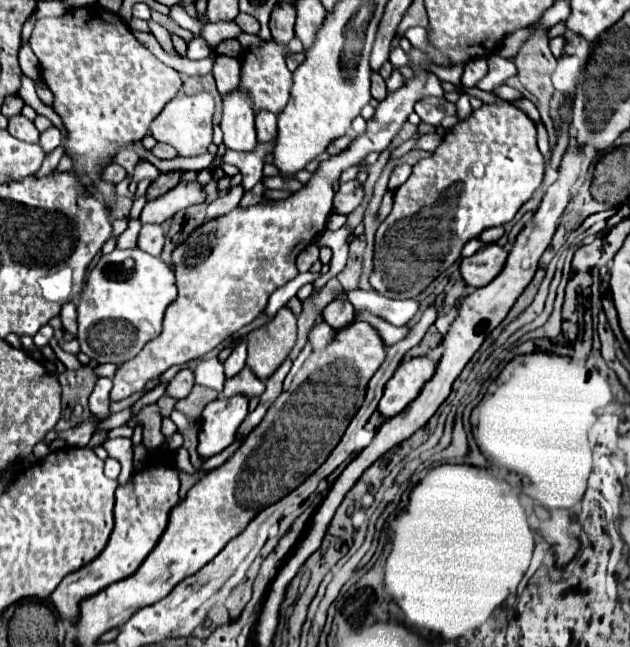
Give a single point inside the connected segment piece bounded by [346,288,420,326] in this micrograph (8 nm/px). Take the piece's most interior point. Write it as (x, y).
(398, 312)

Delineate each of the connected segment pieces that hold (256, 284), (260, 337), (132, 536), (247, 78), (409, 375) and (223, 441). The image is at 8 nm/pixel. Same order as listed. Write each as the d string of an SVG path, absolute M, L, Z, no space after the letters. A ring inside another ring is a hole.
M412 48L408 58L416 78L406 80L400 90L390 92L386 100L378 104L374 120L368 122L368 132L358 136L342 154L322 162L320 170L306 188L294 192L286 200L262 200L246 210L236 208L224 218L210 220L194 230L188 242L174 250L172 266L176 274L178 298L166 310L162 334L150 340L136 358L118 368L114 376L112 402L140 392L148 380L164 374L170 366L186 364L216 348L236 330L250 324L264 310L270 294L298 274L296 256L324 232L332 212L332 184L338 182L342 170L358 164L370 152L386 150L420 98L442 96L440 80L418 66L426 60L426 54Z
M282 308L270 324L248 334L248 368L260 378L270 378L296 344L296 316Z
M146 464L144 470L132 474L126 486L118 486L116 490L116 508L114 508L114 530L106 544L106 550L90 564L76 570L76 574L68 574L60 586L48 596L48 602L54 604L58 614L70 622L74 622L80 614L80 602L104 590L106 586L132 576L138 566L146 560L152 548L158 544L160 536L166 530L170 510L180 502L178 498L178 470L172 464Z
M294 37L288 44L280 44L276 40L266 40L260 46L252 46L242 50L242 80L240 88L250 94L254 114L268 110L274 114L280 114L290 98L292 88L292 72L286 68L286 58L290 54L303 52L304 48L298 38Z
M420 356L408 358L400 364L390 384L386 384L382 402L378 404L378 412L386 418L400 414L412 400L418 398L424 384L434 376L438 366L438 358Z
M218 398L210 402L198 420L198 454L208 460L234 442L238 426L248 414L248 398Z

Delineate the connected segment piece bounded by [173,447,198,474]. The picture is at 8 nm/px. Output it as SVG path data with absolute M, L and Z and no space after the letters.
M184 447L179 448L175 452L173 455L173 461L180 471L190 474L198 472L198 470L191 465L189 452Z

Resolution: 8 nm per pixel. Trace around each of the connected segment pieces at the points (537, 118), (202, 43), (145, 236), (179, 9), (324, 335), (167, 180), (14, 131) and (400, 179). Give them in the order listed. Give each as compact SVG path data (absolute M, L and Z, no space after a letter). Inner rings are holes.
M521 98L512 102L516 107L520 108L524 113L526 113L535 123L542 122L540 113L537 107L528 99Z
M194 36L192 42L188 44L188 58L190 60L200 60L200 58L208 58L212 54L213 49L202 36Z
M142 224L142 230L138 234L138 248L140 250L144 250L152 256L160 256L164 240L166 240L166 234L160 224Z
M181 5L172 6L169 16L182 28L191 31L194 35L199 35L203 25L196 19L190 17Z
M322 322L320 326L312 326L312 330L308 332L308 340L312 342L312 348L314 350L320 350L322 346L328 346L334 338L336 330L330 328L326 322Z
M180 170L160 174L160 176L150 184L150 188L148 188L148 192L146 192L146 198L148 198L148 200L154 200L154 198L158 198L160 194L164 194L166 190L172 190L172 188L180 182L180 176L182 176Z
M22 114L10 118L10 122L8 122L8 132L10 132L14 138L24 140L24 142L32 142L32 144L36 144L36 142L38 142L38 136L40 136L40 132L38 132L38 128L34 126L34 122L30 122L28 118L24 118Z
M408 164L398 165L392 172L389 181L388 189L395 191L400 185L402 185L412 173L412 167Z

